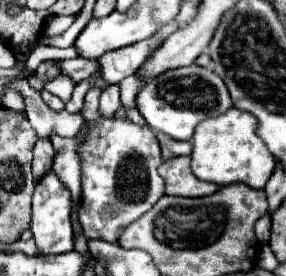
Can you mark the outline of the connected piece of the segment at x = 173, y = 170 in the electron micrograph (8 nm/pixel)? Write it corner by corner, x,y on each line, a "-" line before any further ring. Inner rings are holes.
172,157
158,167
158,173
166,183
166,195
204,197
218,189
214,183
196,179
190,169
190,157

